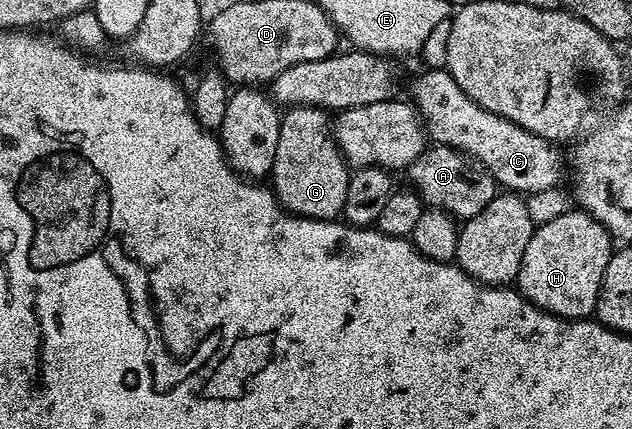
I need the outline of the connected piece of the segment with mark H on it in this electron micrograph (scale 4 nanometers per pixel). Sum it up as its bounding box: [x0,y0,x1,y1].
[515,209,613,319]

